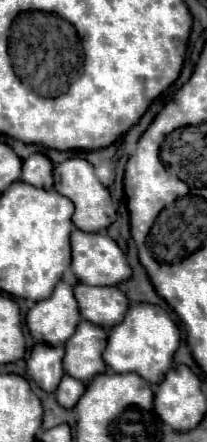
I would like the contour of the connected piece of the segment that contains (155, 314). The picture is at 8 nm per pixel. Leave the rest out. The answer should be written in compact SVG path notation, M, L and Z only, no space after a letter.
M132 304L120 324L108 334L108 346L104 350L104 362L118 374L136 372L150 384L162 382L172 364L172 356L180 344L180 334L170 314L154 304Z

